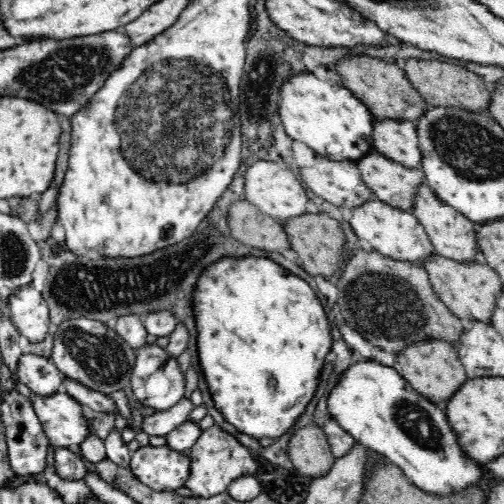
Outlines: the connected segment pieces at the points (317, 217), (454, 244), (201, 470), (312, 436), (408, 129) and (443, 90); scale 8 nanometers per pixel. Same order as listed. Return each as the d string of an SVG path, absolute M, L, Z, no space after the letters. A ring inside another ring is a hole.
M300 213L284 221L280 221L281 228L286 234L289 247L298 254L298 260L302 264L302 269L312 276L329 278L333 273L340 270L339 264L342 262L340 250L345 242L340 222L330 218L328 214Z
M420 180L414 186L411 202L410 212L426 232L434 252L454 260L479 259L478 249L475 247L474 223L464 214L440 200L424 180Z
M216 424L201 431L198 440L186 453L186 456L190 459L190 474L186 476L183 487L188 488L194 497L218 496L218 494L226 492L237 478L256 472L252 451L246 448L235 436Z
M314 422L296 430L286 448L293 466L313 478L324 476L335 463L323 427Z
M378 117L370 126L372 150L406 168L419 167L420 151L414 122L397 117Z
M408 58L404 62L404 75L410 85L427 102L429 107L455 106L486 111L487 101L490 100L490 91L474 72L462 66L454 66L451 62L440 60L422 60L422 58Z

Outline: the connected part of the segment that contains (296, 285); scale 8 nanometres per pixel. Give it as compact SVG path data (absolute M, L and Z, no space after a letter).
M253 253L244 254L244 256L222 256L202 270L196 286L192 288L190 297L187 298L187 306L190 307L190 320L194 323L195 363L199 366L198 372L202 373L206 380L208 385L206 390L210 391L210 398L216 410L226 419L226 422L232 424L240 432L255 436L257 439L273 438L280 436L282 432L287 432L306 410L317 388L324 357L331 351L331 321L326 308L320 303L320 299L310 287L309 282L282 268L268 256L254 256Z

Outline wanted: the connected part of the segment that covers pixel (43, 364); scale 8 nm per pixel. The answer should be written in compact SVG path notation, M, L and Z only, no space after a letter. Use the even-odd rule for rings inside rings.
M23 354L20 357L16 374L18 374L19 381L26 384L32 394L40 396L41 399L52 398L65 388L64 373L58 370L51 359L43 356Z

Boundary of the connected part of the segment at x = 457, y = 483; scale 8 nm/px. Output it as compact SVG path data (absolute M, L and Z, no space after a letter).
M355 355L353 364L338 376L336 385L330 390L327 408L331 418L351 434L356 443L392 461L406 472L408 479L414 480L414 484L426 488L426 492L450 492L450 488L462 488L462 484L481 478L483 469L462 458L462 451L458 443L454 442L454 433L446 422L442 406L414 390L394 365L382 364L382 361L374 360L373 357Z

